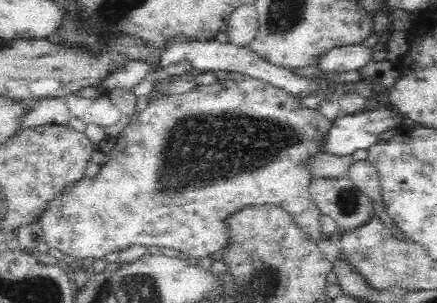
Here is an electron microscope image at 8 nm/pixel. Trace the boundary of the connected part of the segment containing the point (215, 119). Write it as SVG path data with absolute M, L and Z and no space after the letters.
M230 72L226 79L216 80L209 85L196 86L182 94L155 95L147 107L132 116L124 131L117 135L113 148L106 153L106 163L100 166L99 173L95 177L83 177L65 191L58 192L39 213L36 223L40 224L44 230L45 243L53 253L58 255L73 256L76 259L102 260L102 257L109 253L121 252L132 245L144 245L147 249L159 247L162 251L179 254L190 261L195 261L206 258L212 253L218 253L231 245L233 241L232 230L227 222L231 215L247 207L263 206L270 203L291 217L294 225L304 235L307 235L308 242L317 244L318 241L322 241L321 212L308 191L309 185L314 179L312 170L308 168L308 163L312 157L324 152L328 131L331 129L332 120L324 118L317 109L306 108L283 89L240 72Z

